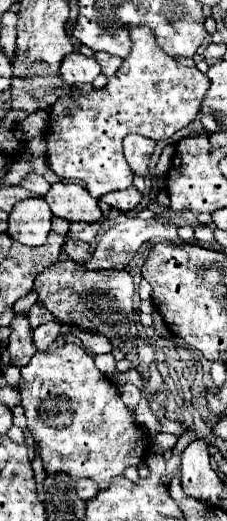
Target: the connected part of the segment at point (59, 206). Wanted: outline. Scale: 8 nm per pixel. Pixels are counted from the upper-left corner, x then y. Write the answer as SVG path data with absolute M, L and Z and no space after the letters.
M57 181L45 195L53 215L65 217L69 221L95 223L103 217L97 199L87 193L87 189L73 181Z

